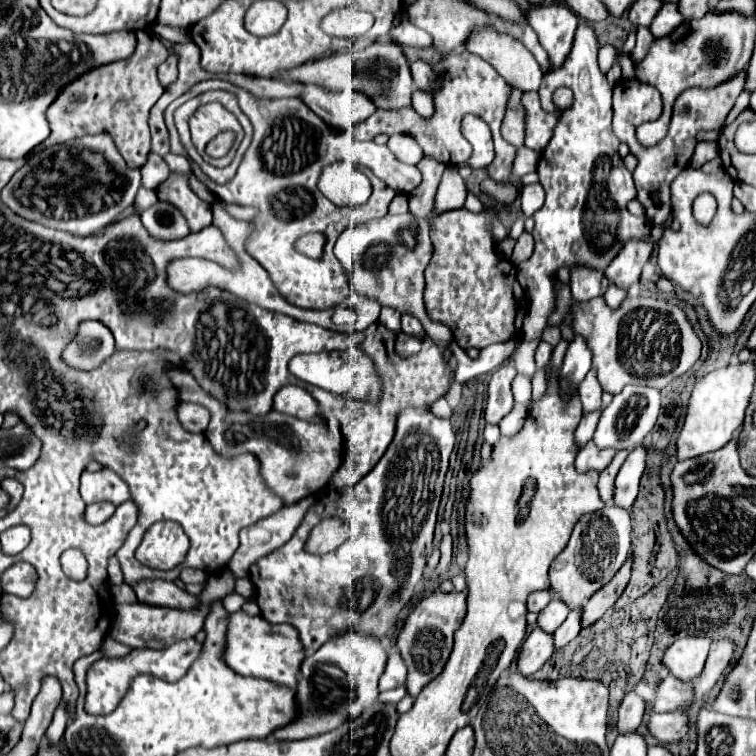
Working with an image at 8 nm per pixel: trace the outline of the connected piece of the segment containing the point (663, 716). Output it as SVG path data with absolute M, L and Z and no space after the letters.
M673 711L673 713L651 713L647 729L649 729L649 735L655 737L659 743L675 743L689 729L687 715L679 713L679 711Z

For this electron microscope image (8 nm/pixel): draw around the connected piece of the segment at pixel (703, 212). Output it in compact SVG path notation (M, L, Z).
M709 193L699 195L693 202L693 215L701 225L709 225L715 211L717 211L717 201Z

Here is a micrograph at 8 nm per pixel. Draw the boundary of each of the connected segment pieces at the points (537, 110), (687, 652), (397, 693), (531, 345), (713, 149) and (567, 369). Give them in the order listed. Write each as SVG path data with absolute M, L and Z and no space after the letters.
M537 91L523 93L521 105L525 107L525 125L527 125L527 131L525 131L525 147L541 153L547 147L551 135L553 135L553 127L557 125L559 115L545 113L541 109Z
M685 637L675 641L663 657L663 665L681 681L693 681L701 675L711 639L707 637Z
M397 687L397 689L391 689L391 691L385 691L385 693L381 693L379 695L379 701L381 703L399 703L403 697L407 695L407 691L405 691L405 687Z
M541 337L533 339L533 341L521 341L521 345L517 347L515 355L511 357L513 361L513 367L519 371L519 373L525 373L525 375L533 375L536 370L536 364L534 360L535 345L539 345Z
M703 141L703 143L699 143L695 147L693 159L689 161L689 165L695 167L695 169L699 169L703 163L707 163L707 161L711 161L715 157L719 157L719 145L717 145L717 141Z
M575 335L573 341L569 343L563 367L561 367L561 387L567 389L577 389L577 383L583 381L587 371L591 369L591 351L589 345L585 343L585 337Z

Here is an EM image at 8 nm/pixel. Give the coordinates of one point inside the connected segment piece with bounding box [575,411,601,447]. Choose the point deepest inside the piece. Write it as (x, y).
(584, 432)

